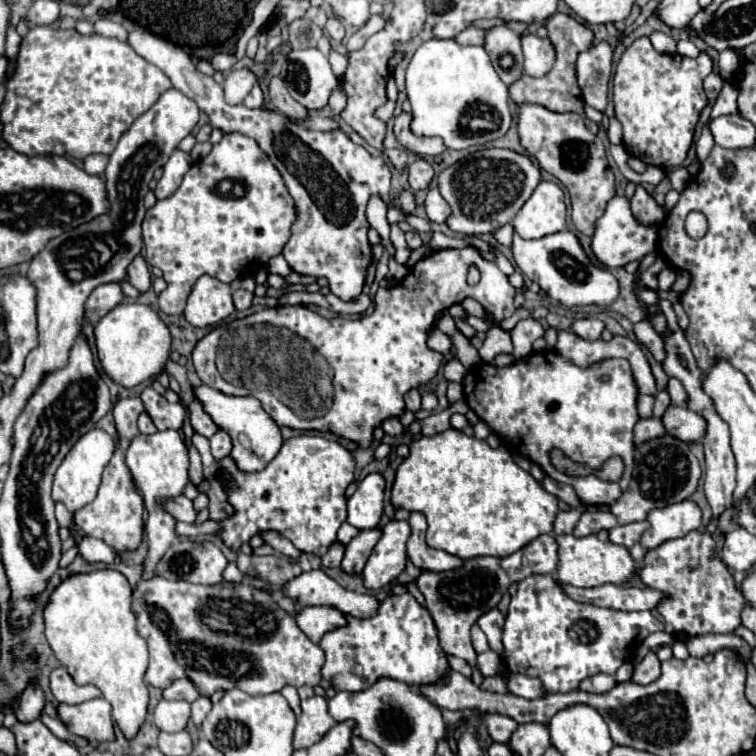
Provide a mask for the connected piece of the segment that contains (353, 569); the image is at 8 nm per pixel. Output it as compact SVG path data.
M368 529L360 531L348 545L342 561L342 571L348 575L360 575L364 569L366 559L370 557L374 545L380 539L380 529Z

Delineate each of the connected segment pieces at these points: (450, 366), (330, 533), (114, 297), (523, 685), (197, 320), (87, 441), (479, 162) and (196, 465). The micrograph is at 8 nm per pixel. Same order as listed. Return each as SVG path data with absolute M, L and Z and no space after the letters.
M456 357L444 363L444 377L446 377L448 381L462 383L464 375L466 375L466 369L464 369L464 365L462 365L462 363L460 363Z
M301 434L300 437L292 437L288 441L282 443L282 449L278 451L278 455L268 463L266 469L258 471L258 473L250 473L250 475L242 475L234 461L230 457L220 461L220 467L226 469L232 479L234 485L226 485L226 493L230 503L234 505L236 513L222 521L222 533L220 539L232 547L232 549L240 549L242 543L246 543L252 535L256 535L258 531L264 529L274 529L280 535L284 535L286 539L290 539L302 553L308 555L316 555L316 557L324 557L326 549L336 541L336 531L342 525L344 517L346 517L346 497L344 491L346 487L354 481L354 469L356 469L356 459L354 453L348 451L344 445L340 445L338 441L332 439L324 439L320 435Z
M104 283L104 285L98 285L88 301L86 301L86 319L88 321L98 321L104 313L108 313L112 307L116 307L118 303L124 301L124 293L122 293L122 287L120 283Z
M510 675L508 677L508 689L510 693L524 697L524 699L538 699L544 697L544 689L542 689L542 681L534 679L534 677L526 677L526 675Z
M202 275L190 291L184 317L194 327L212 327L226 319L232 311L234 303L230 285L210 275Z
M90 429L84 433L76 445L70 449L70 453L64 457L62 465L58 467L54 475L54 487L52 487L52 499L60 501L68 507L68 511L78 511L80 507L94 501L98 493L98 485L102 483L102 471L108 465L110 457L114 455L114 439L104 429Z
M498 147L474 151L438 175L440 193L452 207L446 223L452 231L466 235L492 233L516 217L540 179L540 169L528 155Z
M186 438L185 445L187 446L189 452L189 479L191 483L198 486L198 484L200 484L204 480L201 456L197 449L191 443L190 439Z

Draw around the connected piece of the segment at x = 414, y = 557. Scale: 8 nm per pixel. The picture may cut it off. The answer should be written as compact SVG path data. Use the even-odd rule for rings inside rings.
M412 513L408 523L412 527L412 535L408 539L408 557L418 569L432 571L432 573L444 573L450 569L458 569L458 565L462 565L460 557L454 557L446 551L432 549L426 545L424 541L426 519L422 513Z

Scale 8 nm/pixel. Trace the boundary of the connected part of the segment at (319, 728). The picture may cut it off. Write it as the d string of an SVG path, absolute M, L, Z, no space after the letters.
M310 697L302 701L302 715L298 717L298 725L294 731L294 749L306 749L322 739L322 735L336 725L334 717L330 717L328 701L324 697Z

